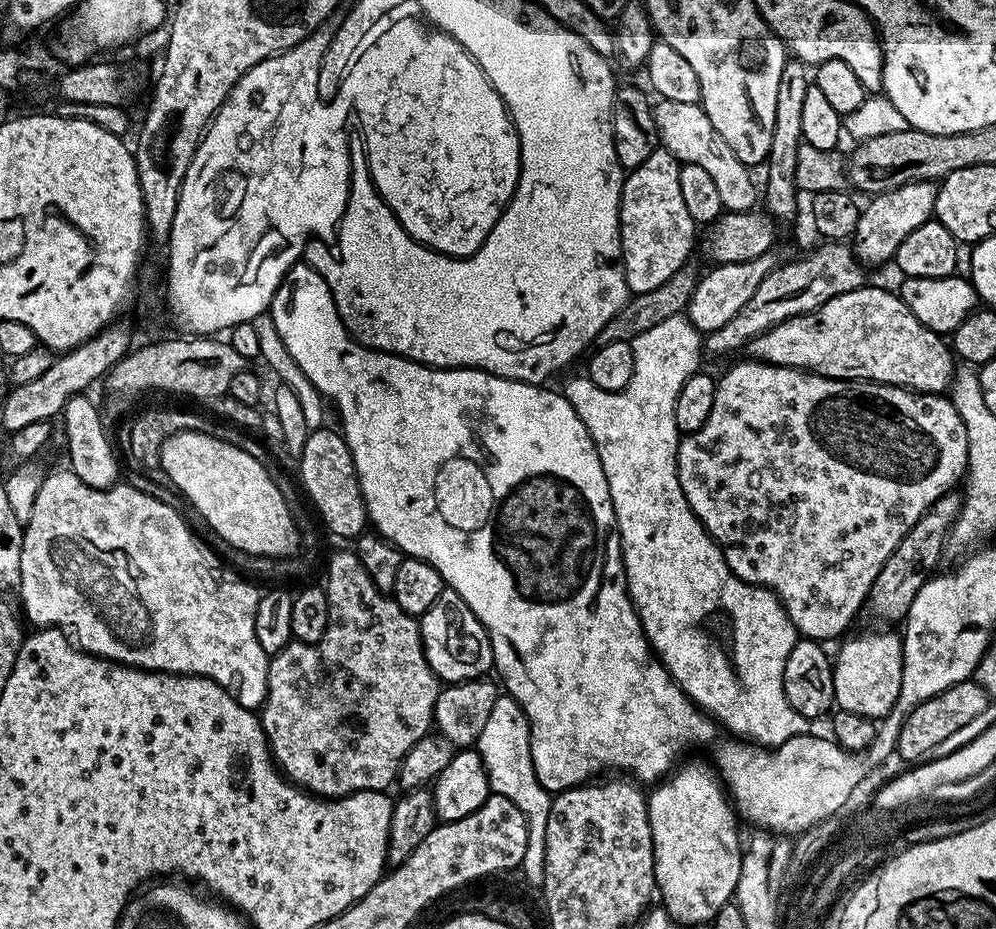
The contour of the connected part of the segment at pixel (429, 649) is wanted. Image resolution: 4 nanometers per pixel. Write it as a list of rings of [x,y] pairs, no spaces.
[[[446,590],[419,617],[420,637],[424,643],[426,662],[430,670],[445,685],[460,684],[463,680],[478,680],[493,671],[492,643],[482,622],[472,613],[470,606],[451,590]]]

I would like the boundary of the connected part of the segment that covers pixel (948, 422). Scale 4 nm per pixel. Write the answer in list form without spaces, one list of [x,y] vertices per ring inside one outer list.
[[[751,358],[745,359],[745,364],[736,364],[723,377],[722,375],[716,382],[716,393],[714,394],[714,406],[710,409],[710,418],[706,418],[706,422],[697,432],[689,432],[681,439],[680,444],[676,447],[676,469],[678,470],[678,482],[682,486],[682,494],[686,494],[686,502],[690,506],[690,510],[698,518],[698,522],[704,524],[704,529],[712,535],[712,540],[722,550],[722,554],[726,558],[726,566],[730,566],[730,570],[742,582],[747,584],[758,584],[761,588],[768,588],[780,599],[780,604],[786,610],[786,614],[790,618],[790,622],[794,622],[797,633],[801,637],[818,640],[821,642],[829,642],[835,636],[843,637],[848,627],[852,624],[852,619],[865,607],[868,595],[870,594],[870,586],[874,586],[874,578],[878,578],[878,570],[882,570],[882,566],[886,562],[886,558],[890,558],[890,554],[894,554],[894,546],[898,546],[898,542],[902,542],[902,538],[906,538],[906,534],[914,526],[914,522],[918,522],[918,518],[922,518],[922,514],[928,512],[928,507],[934,502],[938,502],[938,498],[942,498],[946,493],[953,491],[957,487],[956,483],[961,483],[962,477],[965,475],[968,467],[968,439],[966,438],[966,426],[962,422],[962,418],[958,414],[958,410],[952,404],[951,399],[947,395],[937,394],[935,392],[913,392],[910,388],[899,388],[893,384],[876,384],[872,380],[832,380],[829,376],[817,376],[814,372],[806,372],[798,368],[783,368],[777,364],[761,364]]]

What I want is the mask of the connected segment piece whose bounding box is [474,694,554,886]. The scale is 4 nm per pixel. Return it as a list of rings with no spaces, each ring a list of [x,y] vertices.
[[[502,694],[490,709],[490,718],[476,740],[475,751],[479,752],[482,762],[488,771],[488,787],[502,798],[510,798],[518,810],[522,810],[522,818],[526,818],[528,837],[526,838],[526,854],[522,865],[522,873],[530,883],[536,886],[544,882],[544,855],[546,854],[546,822],[550,822],[550,806],[553,793],[546,791],[538,782],[534,762],[530,754],[530,726],[524,711],[518,706],[514,697]]]

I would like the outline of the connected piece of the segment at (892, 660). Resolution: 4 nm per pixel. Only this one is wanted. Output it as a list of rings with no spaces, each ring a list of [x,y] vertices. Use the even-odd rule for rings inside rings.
[[[895,631],[864,632],[853,640],[845,639],[840,653],[835,653],[834,694],[835,707],[842,712],[862,714],[866,718],[879,721],[892,711],[894,702],[898,702],[898,694],[902,686],[902,662],[904,646]],[[848,640],[848,641],[847,641]]]

